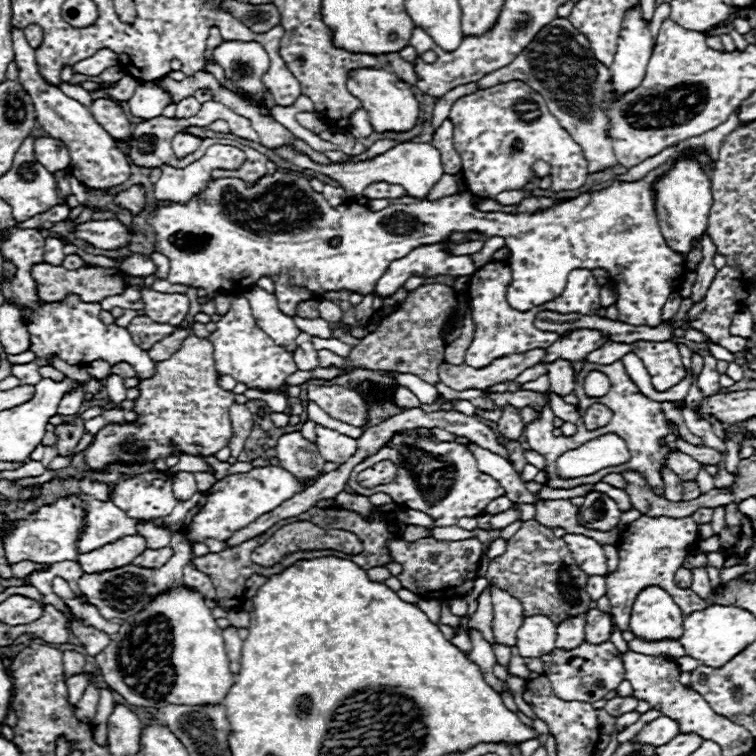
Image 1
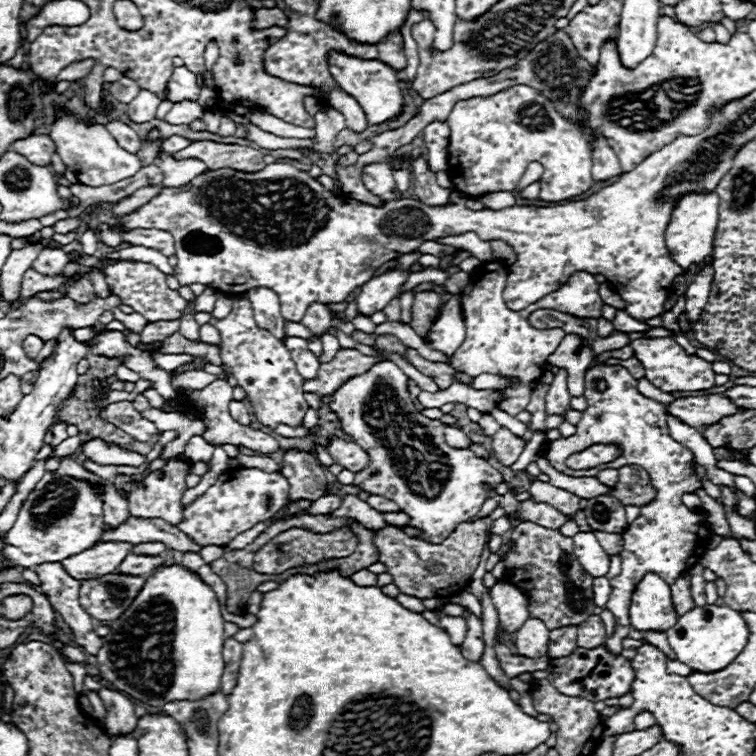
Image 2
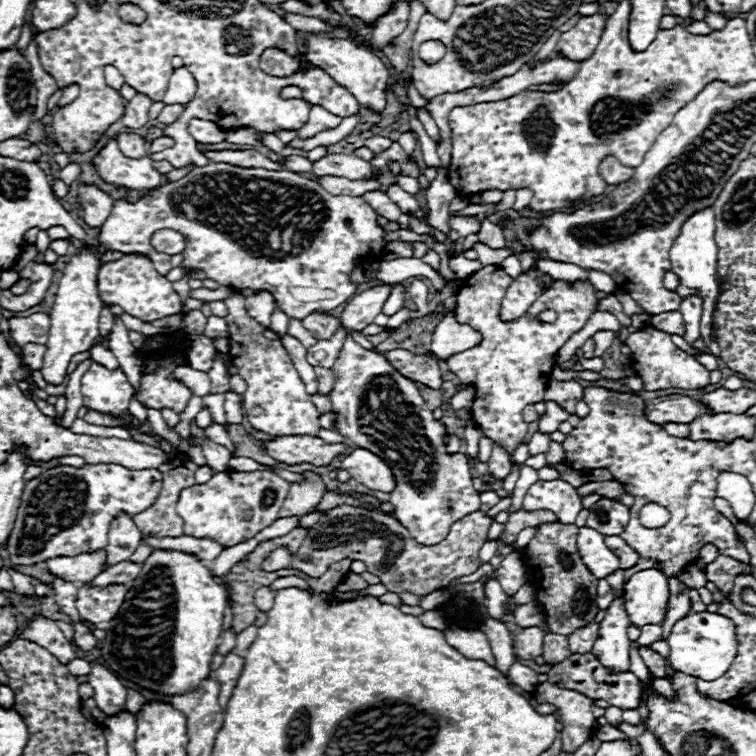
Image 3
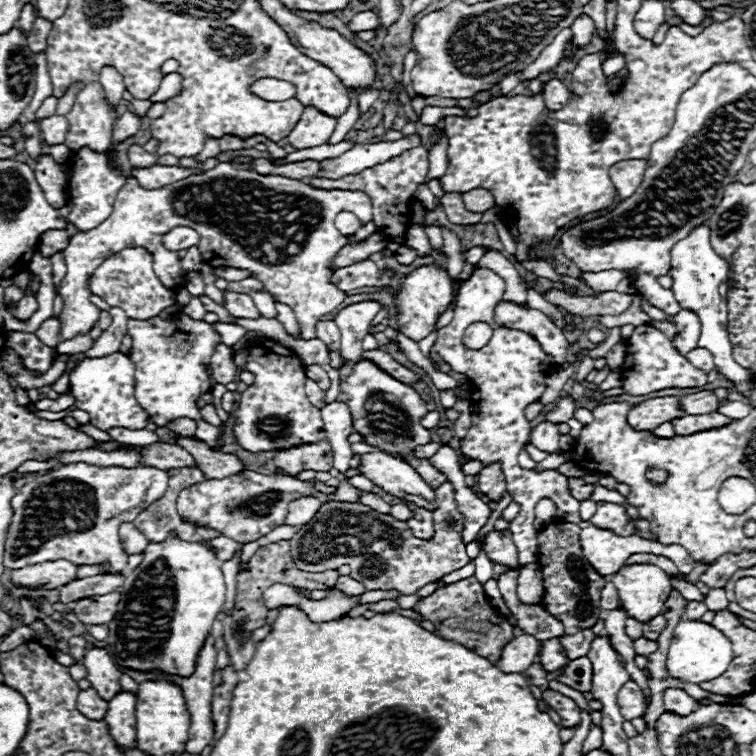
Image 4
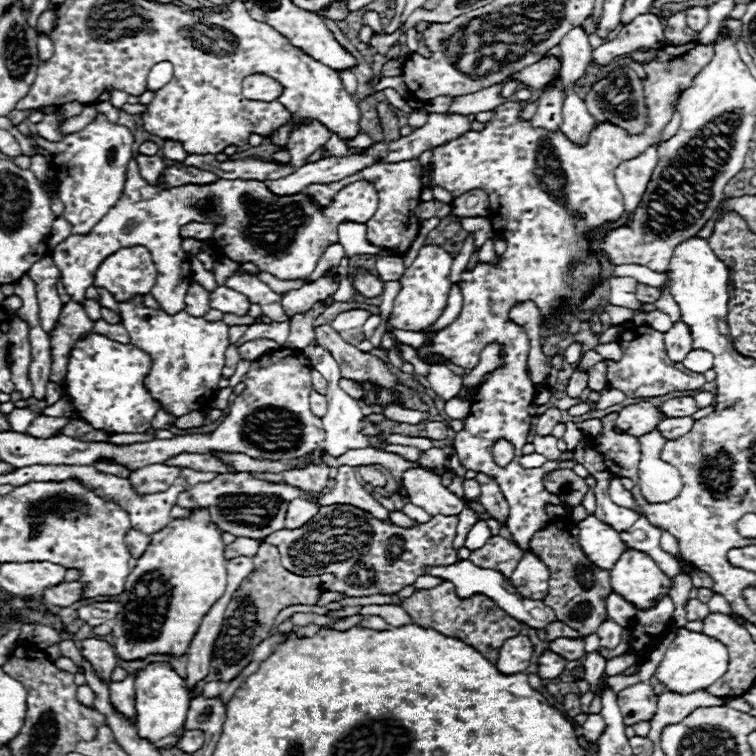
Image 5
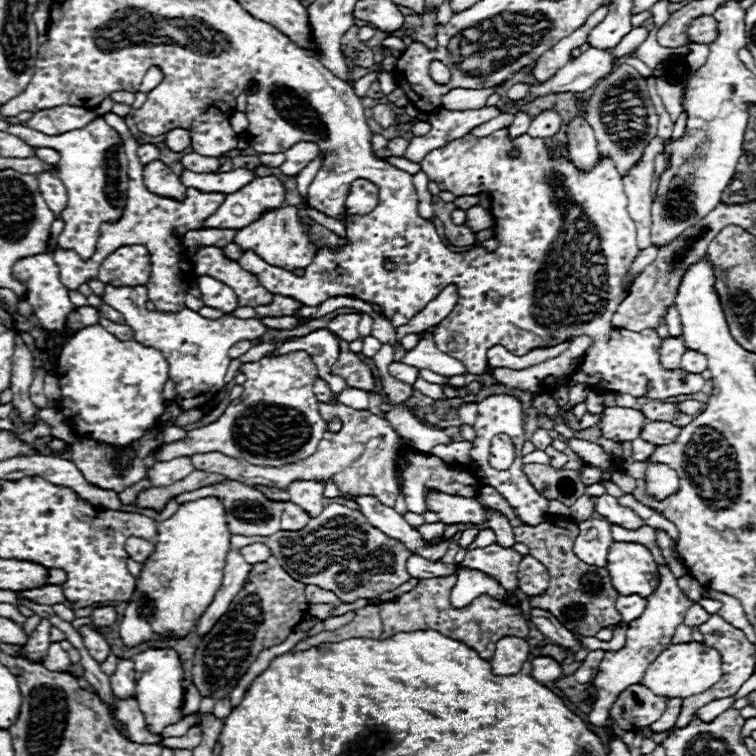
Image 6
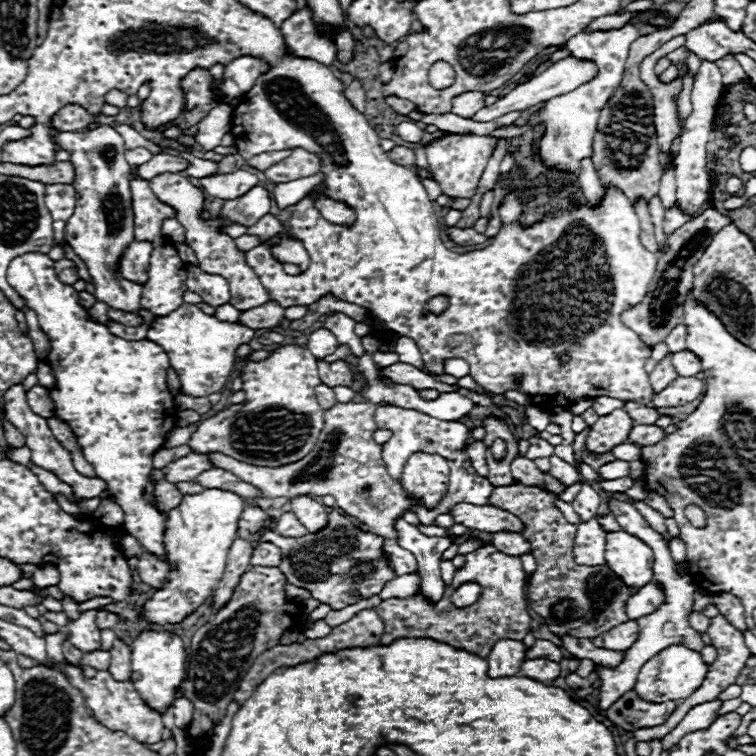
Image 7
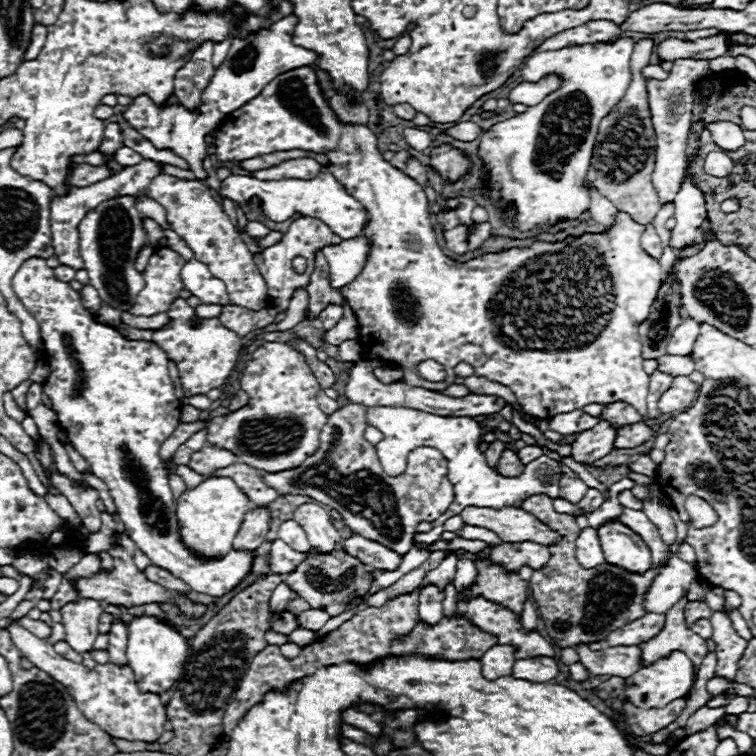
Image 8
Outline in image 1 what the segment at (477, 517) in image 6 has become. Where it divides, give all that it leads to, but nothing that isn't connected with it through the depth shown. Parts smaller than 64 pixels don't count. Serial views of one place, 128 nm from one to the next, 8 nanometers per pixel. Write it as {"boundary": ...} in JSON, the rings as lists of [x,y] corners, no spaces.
{"boundary":[[[316,426],[316,434],[318,434],[318,440],[316,440],[318,452],[324,456],[326,462],[344,464],[356,454],[356,448],[358,448],[356,438],[344,436],[344,434],[324,428],[324,426]]]}

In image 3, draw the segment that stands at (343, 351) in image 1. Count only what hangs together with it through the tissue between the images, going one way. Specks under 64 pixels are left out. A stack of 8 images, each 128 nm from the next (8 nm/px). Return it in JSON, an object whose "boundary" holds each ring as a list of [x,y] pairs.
{"boundary":[[[276,306],[276,308],[274,308],[274,314],[272,314],[270,330],[276,332],[278,336],[284,336],[284,334],[286,334],[286,328],[288,328],[288,316],[284,316],[284,312]]]}

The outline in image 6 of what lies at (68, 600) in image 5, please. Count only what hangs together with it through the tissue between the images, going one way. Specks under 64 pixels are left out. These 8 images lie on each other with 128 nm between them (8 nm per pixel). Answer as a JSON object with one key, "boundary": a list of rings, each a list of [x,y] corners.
{"boundary":[[[50,584],[42,586],[42,588],[34,588],[34,590],[18,590],[16,594],[32,600],[34,604],[48,604],[48,606],[66,600],[64,594],[62,594],[62,588],[60,586],[50,586]]]}

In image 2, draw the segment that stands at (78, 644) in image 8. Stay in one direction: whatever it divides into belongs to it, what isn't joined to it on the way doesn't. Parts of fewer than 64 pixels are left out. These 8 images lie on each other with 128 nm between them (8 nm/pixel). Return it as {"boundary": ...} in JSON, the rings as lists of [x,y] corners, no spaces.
{"boundary":[[[106,686],[100,688],[100,700],[106,706],[106,718],[104,718],[104,730],[106,734],[126,734],[132,732],[138,724],[138,718],[134,714],[134,702],[130,696],[118,690],[110,690]]]}

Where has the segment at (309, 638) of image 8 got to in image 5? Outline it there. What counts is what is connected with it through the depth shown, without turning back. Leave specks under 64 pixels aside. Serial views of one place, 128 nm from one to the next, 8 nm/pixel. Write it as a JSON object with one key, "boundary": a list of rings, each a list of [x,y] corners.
{"boundary":[[[370,604],[370,606],[364,606],[360,608],[358,614],[374,614],[374,616],[380,616],[384,618],[390,626],[402,626],[402,624],[412,623],[412,619],[406,616],[406,612],[400,608],[400,606],[388,606],[388,604]]]}

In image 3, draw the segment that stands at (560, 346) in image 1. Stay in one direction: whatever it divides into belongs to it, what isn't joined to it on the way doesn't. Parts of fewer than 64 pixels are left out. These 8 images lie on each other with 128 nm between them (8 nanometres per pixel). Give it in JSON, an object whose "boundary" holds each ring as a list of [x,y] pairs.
{"boundary":[[[550,380],[544,398],[546,400],[556,400],[568,414],[576,412],[576,404],[582,400],[582,386],[576,380],[568,380],[568,382],[558,382],[558,380]]]}

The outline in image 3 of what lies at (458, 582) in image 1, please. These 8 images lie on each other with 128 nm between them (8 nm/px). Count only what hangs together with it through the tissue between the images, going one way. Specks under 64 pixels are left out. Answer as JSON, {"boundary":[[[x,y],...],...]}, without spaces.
{"boundary":[[[342,504],[326,510],[324,516],[308,530],[308,536],[304,538],[296,556],[288,556],[286,548],[278,548],[266,558],[264,570],[272,572],[284,566],[292,566],[312,578],[318,578],[334,562],[350,558],[364,562],[368,566],[368,572],[378,576],[390,592],[412,592],[416,596],[424,596],[434,592],[436,586],[446,586],[456,576],[476,572],[478,550],[486,540],[490,524],[492,520],[484,514],[464,516],[450,526],[448,536],[440,544],[424,546],[412,540],[408,530],[394,516]]]}

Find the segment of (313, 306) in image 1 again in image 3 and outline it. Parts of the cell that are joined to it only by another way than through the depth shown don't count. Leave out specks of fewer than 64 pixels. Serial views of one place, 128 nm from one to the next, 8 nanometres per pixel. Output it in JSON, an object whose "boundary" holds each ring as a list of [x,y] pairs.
{"boundary":[[[314,312],[314,314],[306,316],[304,328],[308,328],[312,332],[312,336],[316,336],[318,340],[324,340],[324,338],[330,338],[338,330],[338,318]]]}

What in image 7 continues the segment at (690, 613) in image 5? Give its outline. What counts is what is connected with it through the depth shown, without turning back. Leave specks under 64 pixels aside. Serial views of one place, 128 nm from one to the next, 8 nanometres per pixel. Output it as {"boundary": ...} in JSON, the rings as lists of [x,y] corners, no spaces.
{"boundary":[[[692,612],[690,616],[688,616],[688,622],[690,622],[690,626],[696,630],[696,632],[706,632],[708,630],[708,624],[710,624],[710,618],[706,618],[704,614],[698,614],[698,612]]]}

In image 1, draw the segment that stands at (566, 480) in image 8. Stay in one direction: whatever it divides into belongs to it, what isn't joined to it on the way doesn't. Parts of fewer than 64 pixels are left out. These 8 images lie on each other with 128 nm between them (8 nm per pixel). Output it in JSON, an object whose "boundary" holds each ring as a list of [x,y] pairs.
{"boundary":[[[556,360],[552,364],[546,364],[546,368],[550,376],[550,392],[558,396],[568,396],[574,390],[574,376],[570,362]]]}

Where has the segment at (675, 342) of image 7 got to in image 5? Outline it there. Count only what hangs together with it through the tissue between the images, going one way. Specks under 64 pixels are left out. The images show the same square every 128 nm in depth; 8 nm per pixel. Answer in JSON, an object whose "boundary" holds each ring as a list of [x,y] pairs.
{"boundary":[[[664,290],[664,294],[660,296],[660,300],[656,302],[656,308],[658,308],[660,312],[668,314],[672,322],[678,322],[678,320],[680,320],[680,308],[678,308],[678,304],[672,300],[672,296],[670,296],[668,290]]]}

